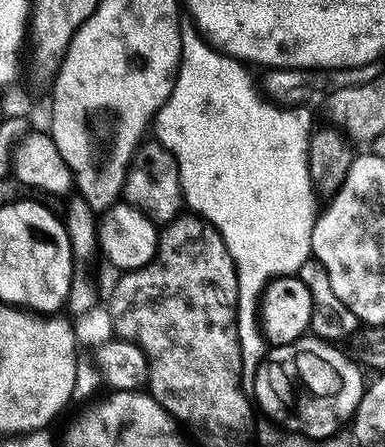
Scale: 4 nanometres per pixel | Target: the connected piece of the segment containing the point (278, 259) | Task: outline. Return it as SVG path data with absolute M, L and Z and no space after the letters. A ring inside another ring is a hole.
M192 23L182 26L182 58L178 64L178 74L174 77L174 86L168 95L168 99L160 107L158 116L152 122L152 133L158 144L163 145L167 151L173 153L178 164L178 174L182 184L182 199L185 206L195 214L205 218L215 231L222 236L228 251L234 260L234 266L238 272L238 308L246 311L253 310L257 306L262 290L267 282L283 275L297 274L299 267L304 262L311 260L310 244L312 243L312 231L314 230L314 218L316 216L316 198L314 189L310 186L308 175L308 163L310 162L308 150L310 147L310 135L312 126L298 114L299 110L294 107L279 107L263 99L256 88L256 83L250 79L250 73L245 64L236 57L229 57L226 53L220 53Z

